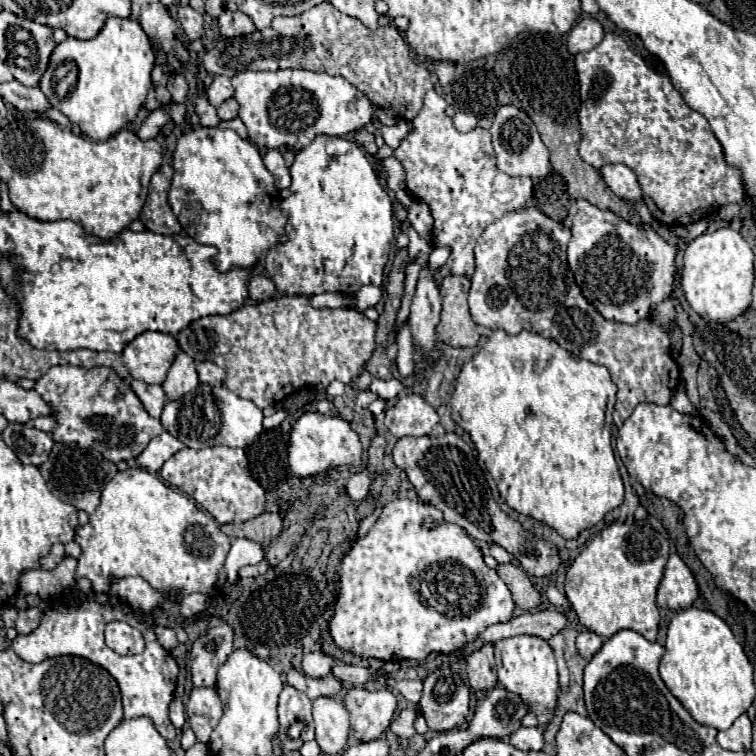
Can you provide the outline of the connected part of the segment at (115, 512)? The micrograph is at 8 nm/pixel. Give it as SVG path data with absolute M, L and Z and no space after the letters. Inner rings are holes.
M142 467L116 473L116 477L104 487L102 501L90 515L90 521L76 529L74 541L82 547L82 555L78 557L76 565L76 579L88 579L94 593L108 591L112 577L122 579L140 575L156 591L176 591L180 597L190 593L204 593L214 597L218 571L222 569L230 551L230 539L220 531L220 525L212 515L198 509L194 499L166 485L158 475L148 473Z

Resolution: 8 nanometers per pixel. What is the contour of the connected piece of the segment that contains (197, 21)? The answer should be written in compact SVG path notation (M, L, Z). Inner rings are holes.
M178 7L176 17L190 41L196 41L204 35L204 17L198 11L194 11L192 7Z

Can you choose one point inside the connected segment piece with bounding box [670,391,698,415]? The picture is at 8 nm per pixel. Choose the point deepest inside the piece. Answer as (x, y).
(680, 402)

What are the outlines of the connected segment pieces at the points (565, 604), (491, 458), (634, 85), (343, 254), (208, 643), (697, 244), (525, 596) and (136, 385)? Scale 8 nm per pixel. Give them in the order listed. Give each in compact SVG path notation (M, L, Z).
M549 587L546 591L546 596L550 603L556 607L562 607L566 610L571 609L571 604L567 597L562 594L557 588Z
M494 331L486 345L464 363L452 393L452 419L476 445L478 457L490 471L504 503L552 527L564 539L576 539L580 531L600 523L608 511L624 501L624 485L618 470L610 435L604 431L604 411L616 385L602 365L570 355L556 341L538 333L522 331L508 335Z
M606 33L602 43L592 51L578 53L576 73L580 81L580 157L596 169L608 163L628 165L636 173L642 187L642 199L656 221L664 225L688 225L724 205L744 201L742 175L738 169L726 165L722 145L714 137L706 117L690 109L684 97L674 89L670 77L652 71L622 37Z
M320 135L308 147L296 153L296 161L292 163L290 171L292 195L280 205L282 213L288 217L288 241L272 247L264 259L264 267L276 289L284 295L310 297L326 291L354 295L364 285L380 287L390 255L390 243L394 241L394 207L362 149L354 141Z
M222 623L194 641L190 651L192 687L214 687L220 663L232 653L232 627Z
M732 227L704 233L688 243L684 253L682 291L690 307L706 321L732 321L752 305L754 285L754 253L744 237Z
M498 563L496 571L498 571L500 579L512 591L516 607L532 609L532 607L536 607L540 603L540 593L534 589L534 585L530 583L530 579L528 579L524 569L520 569L514 563Z
M132 381L132 389L138 395L138 399L142 401L142 405L146 407L146 411L154 419L158 419L160 413L162 413L162 407L166 403L164 389L160 385L148 385L148 383L142 383L142 381Z

